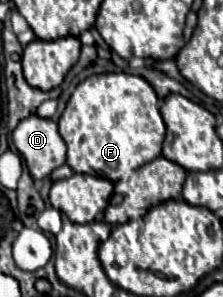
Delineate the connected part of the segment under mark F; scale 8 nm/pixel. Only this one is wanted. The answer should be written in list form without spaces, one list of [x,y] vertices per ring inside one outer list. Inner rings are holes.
[[[109,72],[109,74],[93,74],[87,80],[83,80],[71,94],[65,112],[59,118],[59,134],[67,144],[67,164],[73,168],[73,172],[93,174],[117,182],[129,170],[135,170],[137,166],[143,166],[145,162],[151,162],[153,158],[161,156],[165,123],[159,114],[157,102],[159,100],[153,86],[141,76]]]

